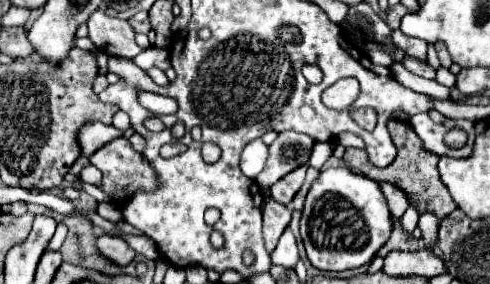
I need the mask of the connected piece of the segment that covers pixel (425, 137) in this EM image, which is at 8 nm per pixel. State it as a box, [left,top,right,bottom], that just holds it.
[410,113,474,157]

